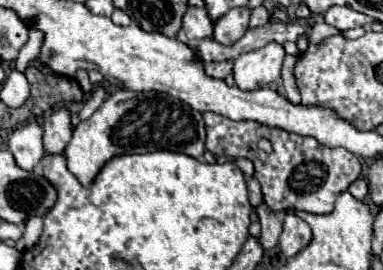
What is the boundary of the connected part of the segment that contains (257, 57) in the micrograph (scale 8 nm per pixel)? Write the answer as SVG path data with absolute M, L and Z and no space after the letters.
M276 42L246 52L234 60L234 82L240 90L256 90L280 78L284 48Z

